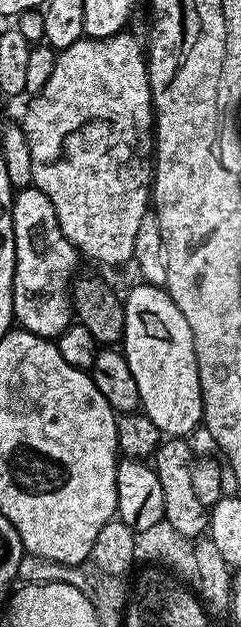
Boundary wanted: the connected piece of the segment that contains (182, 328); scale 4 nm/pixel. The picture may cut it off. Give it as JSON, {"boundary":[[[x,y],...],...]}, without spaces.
{"boundary":[[[140,284],[128,295],[124,295],[125,303],[125,338],[137,338],[134,342],[126,341],[123,353],[130,365],[131,375],[135,378],[140,394],[143,413],[161,430],[162,435],[170,439],[184,439],[203,422],[203,403],[201,401],[201,385],[197,371],[197,353],[191,336],[191,328],[187,320],[183,320],[183,312],[175,308],[175,300],[171,300],[169,291],[160,286]]]}

